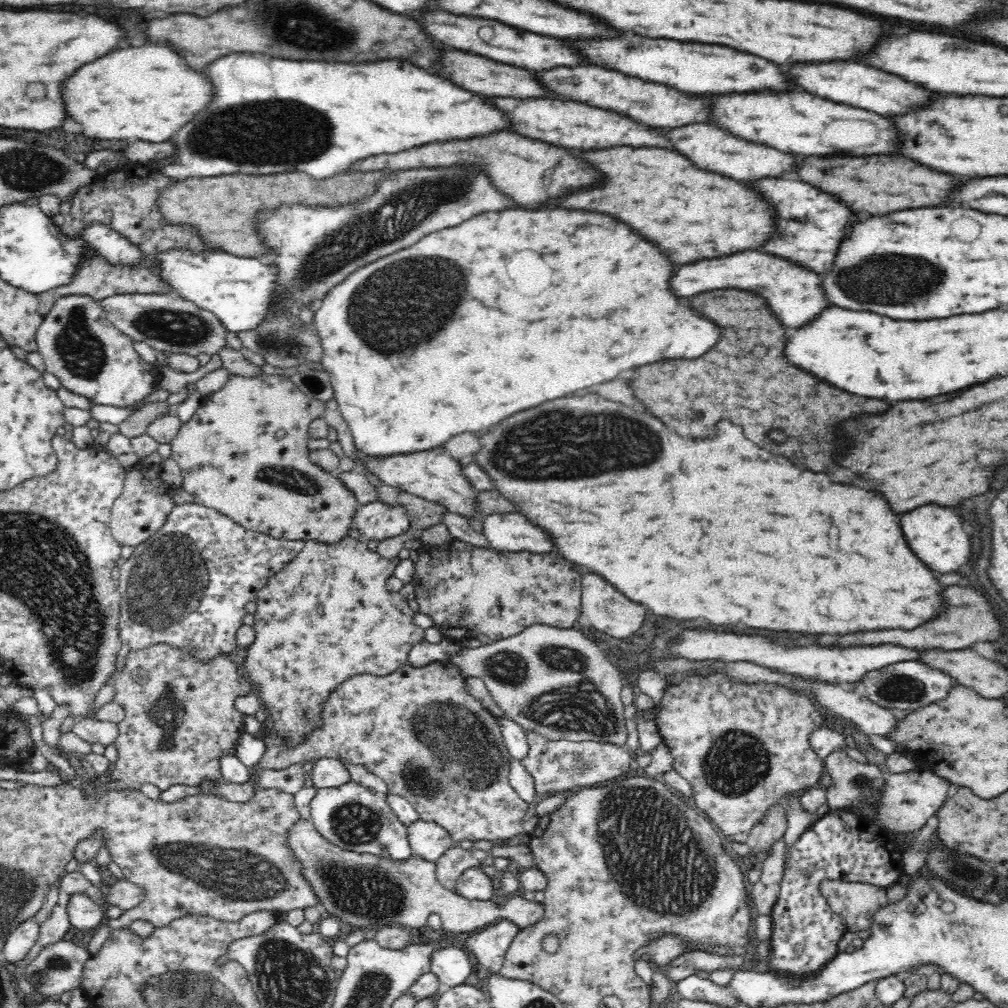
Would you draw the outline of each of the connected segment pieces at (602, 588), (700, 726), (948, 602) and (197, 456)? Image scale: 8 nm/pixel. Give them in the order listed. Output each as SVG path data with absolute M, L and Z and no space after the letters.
M588 573L581 581L581 615L588 626L614 638L626 638L640 628L644 620L644 610L638 604L630 602L620 592L612 590L612 586L608 586L608 582L604 582L598 574Z
M718 675L707 679L684 677L668 683L657 705L656 729L661 741L672 749L673 769L689 782L697 808L708 814L730 844L746 843L752 824L770 804L781 802L788 792L817 785L824 771L823 761L808 743L810 732L823 720L808 697L774 685L730 685Z
M948 586L940 592L942 612L924 624L912 630L870 630L870 632L848 632L836 634L830 648L850 648L850 646L876 646L876 644L894 644L904 648L940 648L942 650L968 649L974 642L994 641L1002 633L1002 627L995 619L995 614L980 591L970 588Z
M232 374L228 376L226 385L214 394L202 396L202 404L196 410L192 418L184 423L179 430L179 433L169 442L171 444L171 456L176 459L180 467L180 485L177 488L186 490L194 496L194 500L202 506L216 509L222 514L229 516L232 520L251 528L259 530L266 534L272 535L274 538L316 538L325 540L326 542L334 542L336 538L342 538L348 534L350 530L350 518L352 518L352 510L358 505L352 498L352 493L334 477L334 473L323 471L308 461L308 425L316 419L322 419L324 416L325 401L315 398L310 398L298 389L290 380L285 380L284 377L276 374L254 374L254 376Z

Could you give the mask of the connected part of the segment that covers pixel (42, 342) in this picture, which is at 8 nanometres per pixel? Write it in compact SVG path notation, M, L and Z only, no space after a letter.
M72 292L72 294L56 295L50 310L41 316L34 339L37 350L44 359L45 370L58 376L63 386L71 392L83 394L96 404L120 407L132 405L153 390L152 372L155 368L142 362L138 353L134 351L133 340L106 318L98 299L87 294Z

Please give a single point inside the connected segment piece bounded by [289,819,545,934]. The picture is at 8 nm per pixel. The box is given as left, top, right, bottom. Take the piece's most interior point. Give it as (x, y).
(357, 888)

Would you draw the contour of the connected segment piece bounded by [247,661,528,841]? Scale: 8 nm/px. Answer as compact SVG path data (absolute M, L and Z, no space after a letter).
M435 661L422 667L414 667L405 663L390 674L352 674L352 676L344 678L340 684L336 684L332 688L332 692L320 702L320 714L318 714L318 717L319 724L298 743L294 743L292 737L284 737L276 727L273 730L268 730L268 732L262 730L256 736L264 743L266 750L263 757L250 770L250 777L247 782L250 783L252 789L258 790L258 788L261 788L259 778L262 770L284 770L294 766L294 764L306 764L306 762L312 764L312 762L318 762L321 758L335 758L340 759L346 766L361 766L368 769L368 772L380 777L387 784L388 793L406 798L410 804L414 805L420 819L441 824L456 841L464 839L470 841L502 840L502 838L510 838L510 836L522 832L522 820L528 814L528 802L518 796L518 792L512 788L512 782L508 781L509 766L512 766L512 762L509 762L511 755L502 737L500 720L495 715L492 715L489 710L486 710L479 699L474 698L466 690L464 675L453 664Z

